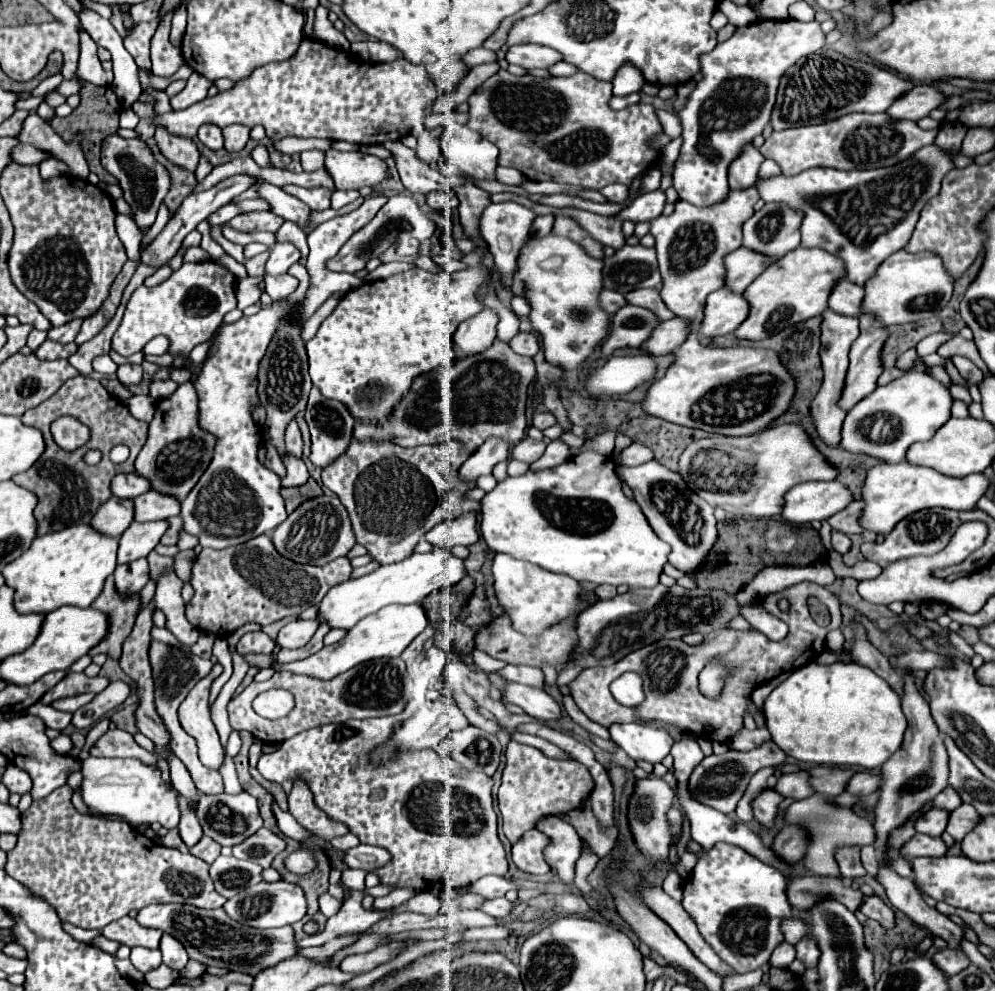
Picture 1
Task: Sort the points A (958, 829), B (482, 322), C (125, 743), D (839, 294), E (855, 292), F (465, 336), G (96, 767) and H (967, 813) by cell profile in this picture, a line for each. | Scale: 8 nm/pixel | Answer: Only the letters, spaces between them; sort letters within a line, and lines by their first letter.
A H
B F
C
D E
G

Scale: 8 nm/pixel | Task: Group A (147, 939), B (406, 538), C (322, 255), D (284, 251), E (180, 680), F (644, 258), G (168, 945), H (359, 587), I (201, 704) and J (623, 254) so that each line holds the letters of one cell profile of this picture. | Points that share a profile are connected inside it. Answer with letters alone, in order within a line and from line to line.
A
B
C
D
E
F J
G
H
I

